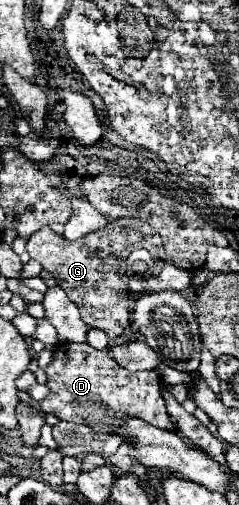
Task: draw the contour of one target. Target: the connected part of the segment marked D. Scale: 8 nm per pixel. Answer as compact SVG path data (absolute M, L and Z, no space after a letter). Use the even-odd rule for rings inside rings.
M59 344L53 350L53 360L51 364L45 368L47 378L49 378L49 396L43 398L39 402L41 410L45 414L53 414L59 420L67 420L73 424L85 424L91 426L97 432L113 432L113 428L117 428L117 424L121 424L121 420L125 420L125 416L135 416L145 420L147 424L153 424L157 428L173 428L173 422L169 420L169 414L165 412L165 402L161 398L161 390L159 390L159 376L155 370L151 372L129 372L125 368L121 368L111 356L109 356L109 348L107 350L95 350L89 344Z

